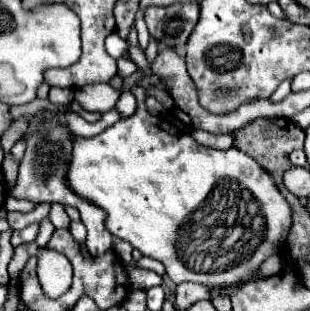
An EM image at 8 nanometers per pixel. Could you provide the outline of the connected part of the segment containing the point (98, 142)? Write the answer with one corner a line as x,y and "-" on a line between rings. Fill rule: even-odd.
133,86
133,94
139,100
139,108
131,118
115,122
93,138
75,138
73,160
67,172
69,186
79,196
95,202
107,212
107,230
113,236
127,240
141,254
163,262
167,276
175,284
197,282
209,290
219,290
247,284
253,278
257,280
259,266
269,256
281,252
293,216
291,204
283,198
271,174
267,174
267,170
263,170
251,156
237,148
215,150
197,144
191,134
185,134
167,120
147,112
143,88
-
239,238
243,238
245,246
245,268
241,262
229,268
219,268
217,260
235,250
233,246
239,242

